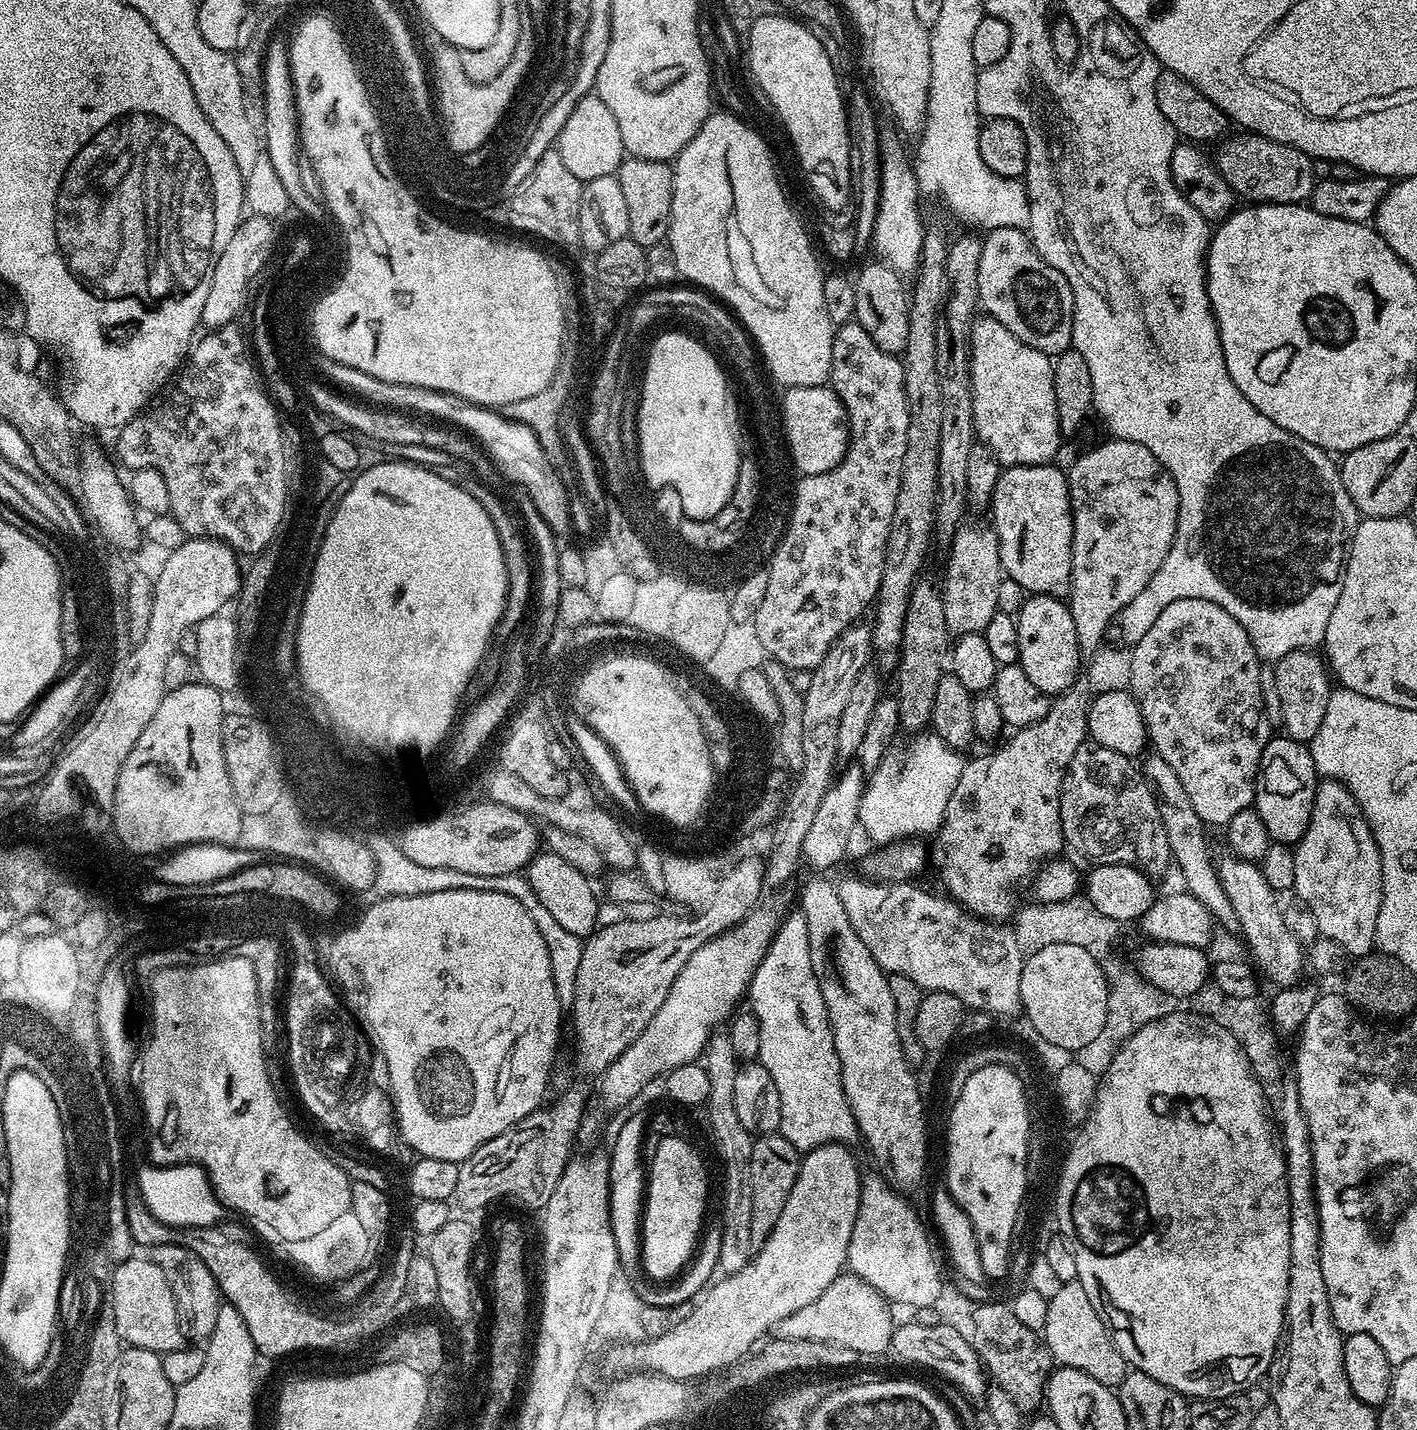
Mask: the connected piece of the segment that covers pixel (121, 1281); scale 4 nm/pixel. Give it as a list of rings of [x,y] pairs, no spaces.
[[[127,1258],[113,1270],[111,1281],[116,1284],[116,1297],[110,1300],[116,1335],[127,1347],[161,1354],[185,1347],[169,1273],[154,1266],[154,1262]]]

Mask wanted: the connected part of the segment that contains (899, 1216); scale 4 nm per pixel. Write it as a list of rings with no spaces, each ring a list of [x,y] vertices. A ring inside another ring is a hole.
[[[879,1174],[861,1183],[858,1218],[854,1234],[850,1234],[846,1268],[851,1275],[874,1286],[893,1305],[909,1304],[909,1309],[915,1310],[935,1305],[942,1277],[928,1232],[919,1214],[904,1200],[907,1199]]]

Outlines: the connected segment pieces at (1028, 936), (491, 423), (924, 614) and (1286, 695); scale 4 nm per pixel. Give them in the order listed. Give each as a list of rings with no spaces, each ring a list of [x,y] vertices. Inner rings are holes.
[[[1080,898],[1063,900],[1053,904],[1032,902],[1029,908],[1024,908],[1017,914],[1016,924],[1014,923],[1018,946],[1025,954],[1046,950],[1046,946],[1069,944],[1070,946],[1082,946],[1097,958],[1109,955],[1109,953],[1107,954],[1108,943],[1119,934],[1120,928],[1122,928],[1121,921],[1106,918],[1106,914],[1098,914],[1098,910],[1094,910],[1092,904]]]
[[[322,360],[321,364],[324,370],[331,373],[333,385],[341,384],[342,387],[349,388],[350,391],[357,392],[358,395],[365,396],[368,400],[377,400],[375,403],[380,406],[395,406],[397,409],[411,410],[416,414],[425,412],[428,416],[441,416],[442,419],[457,424],[457,426],[452,426],[471,434],[477,441],[480,439],[484,443],[485,450],[492,455],[493,462],[506,475],[512,476],[514,483],[521,484],[528,491],[528,496],[532,499],[530,507],[538,510],[542,522],[546,522],[546,526],[550,526],[553,536],[563,538],[567,532],[573,531],[572,503],[566,486],[562,486],[558,474],[553,470],[551,462],[546,458],[546,454],[542,450],[538,438],[530,430],[530,426],[519,424],[517,420],[511,419],[499,411],[486,408],[482,404],[470,402],[470,398],[462,398],[462,394],[459,393],[450,394],[449,391],[437,390],[434,386],[401,384],[399,380],[387,381],[386,386],[382,386],[376,382],[370,382],[368,378],[360,376],[352,369],[346,370],[342,366],[330,364],[328,360]]]
[[[919,577],[911,590],[904,623],[903,642],[898,652],[896,697],[899,702],[899,720],[906,730],[921,731],[931,721],[934,693],[938,682],[947,671],[951,661],[952,636],[948,633],[939,585]]]
[[[1301,650],[1286,654],[1282,659],[1275,661],[1272,672],[1272,680],[1276,683],[1275,699],[1282,702],[1282,722],[1284,723],[1283,735],[1290,737],[1292,740],[1301,742],[1310,742],[1314,734],[1318,734],[1318,726],[1322,726],[1322,718],[1326,715],[1326,702],[1328,696],[1332,693],[1333,685],[1328,684],[1330,681],[1330,672],[1326,667],[1325,661],[1312,650]]]

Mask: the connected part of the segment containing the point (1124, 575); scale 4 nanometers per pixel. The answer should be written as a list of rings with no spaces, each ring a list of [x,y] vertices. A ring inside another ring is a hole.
[[[1108,438],[1105,444],[1080,452],[1066,469],[1068,493],[1072,503],[1072,586],[1066,597],[1074,618],[1078,646],[1085,657],[1091,657],[1105,643],[1108,627],[1154,578],[1176,537],[1178,522],[1178,490],[1174,478],[1138,442]]]

